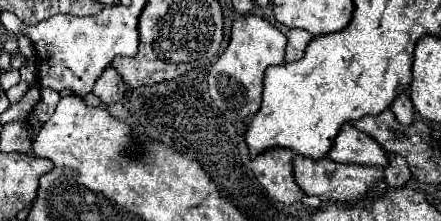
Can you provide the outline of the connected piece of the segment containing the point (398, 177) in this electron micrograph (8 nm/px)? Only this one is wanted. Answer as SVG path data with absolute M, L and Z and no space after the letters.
M388 153L388 165L384 169L384 177L388 185L404 185L412 173L404 161L404 157L396 155L396 153Z

